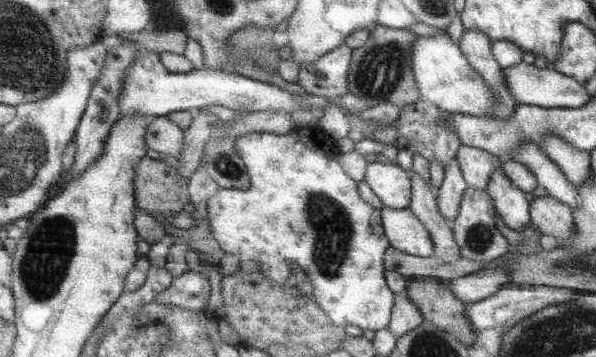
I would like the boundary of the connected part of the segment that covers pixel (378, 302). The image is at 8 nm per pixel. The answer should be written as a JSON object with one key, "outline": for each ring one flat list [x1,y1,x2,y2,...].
{"outline":[[292,126,287,134,273,134,268,132,252,132,245,136,240,136,235,141,235,150,247,165,249,174,251,175,252,185,247,189,225,189,222,188,211,200,209,201,209,220,211,223,211,230,214,237,220,242,222,252,234,255,239,262,247,260,255,260,260,267,259,272,265,275,265,278,285,286,295,286,295,279,292,277,290,263,297,265,304,273,305,280,309,281,311,288,313,288,312,299,323,310,323,314,327,315,330,322,345,329,345,327,355,326,361,330,377,331,386,328,390,322,391,308,395,302,395,295,389,290,386,285,384,273,386,272,383,267,382,256,385,249,389,246,388,240,384,235,384,228,380,219,380,211,374,209,373,206,361,200,359,196,356,181,349,178,349,174,338,164,337,160,329,154,333,154,333,150,329,152,323,150,323,146,319,146,315,140,301,140,301,138,311,138,313,136,313,127,297,128]]}

